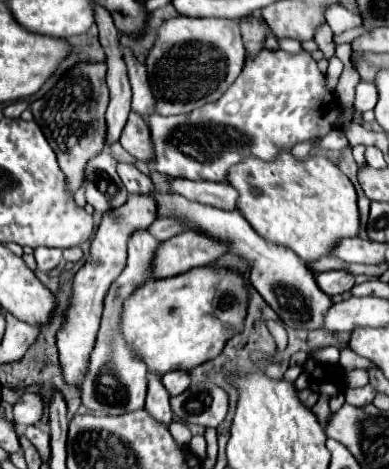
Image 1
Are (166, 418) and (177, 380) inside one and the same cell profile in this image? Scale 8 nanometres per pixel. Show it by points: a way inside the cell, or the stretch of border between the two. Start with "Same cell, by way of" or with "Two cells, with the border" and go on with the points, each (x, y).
Two cells, with the border (161, 376), (162, 383), (164, 384), (166, 391), (171, 395), (172, 399)

